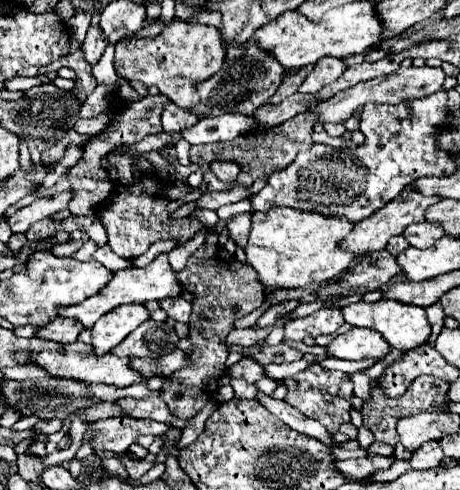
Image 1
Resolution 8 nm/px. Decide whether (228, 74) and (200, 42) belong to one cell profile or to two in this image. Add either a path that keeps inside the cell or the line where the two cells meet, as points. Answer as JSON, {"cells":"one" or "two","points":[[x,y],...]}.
{"cells":"two","points":[[186,109],[197,105],[199,100],[193,82],[207,80],[223,67],[226,57],[226,46]]}

